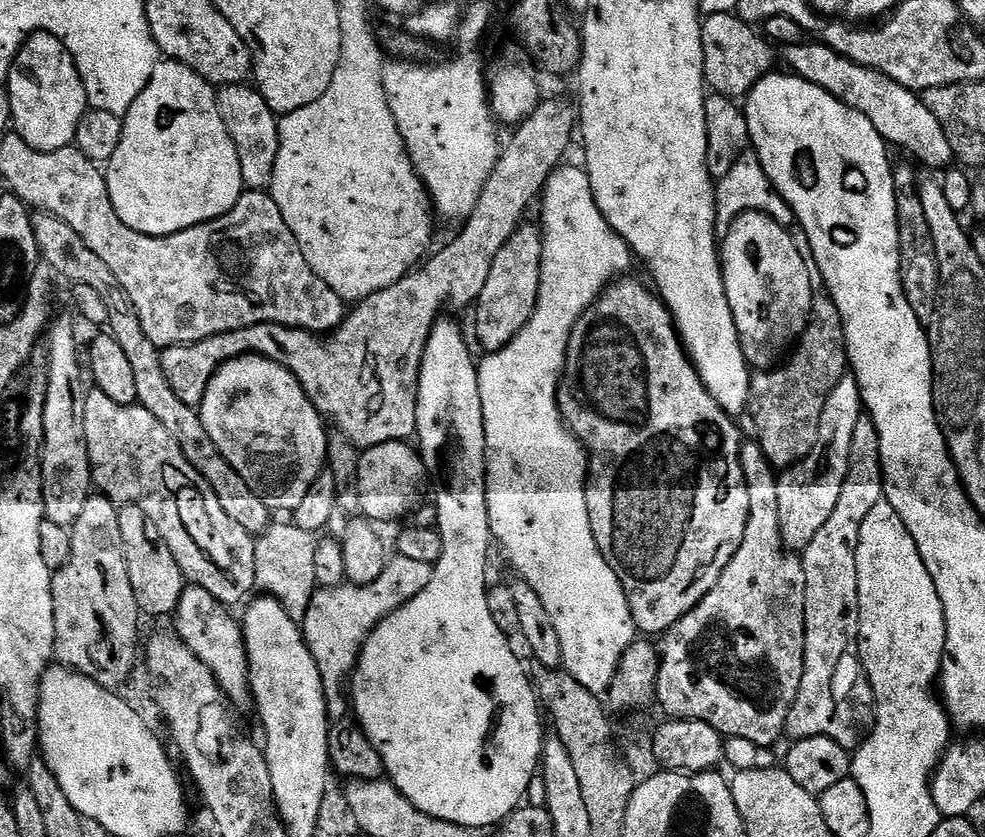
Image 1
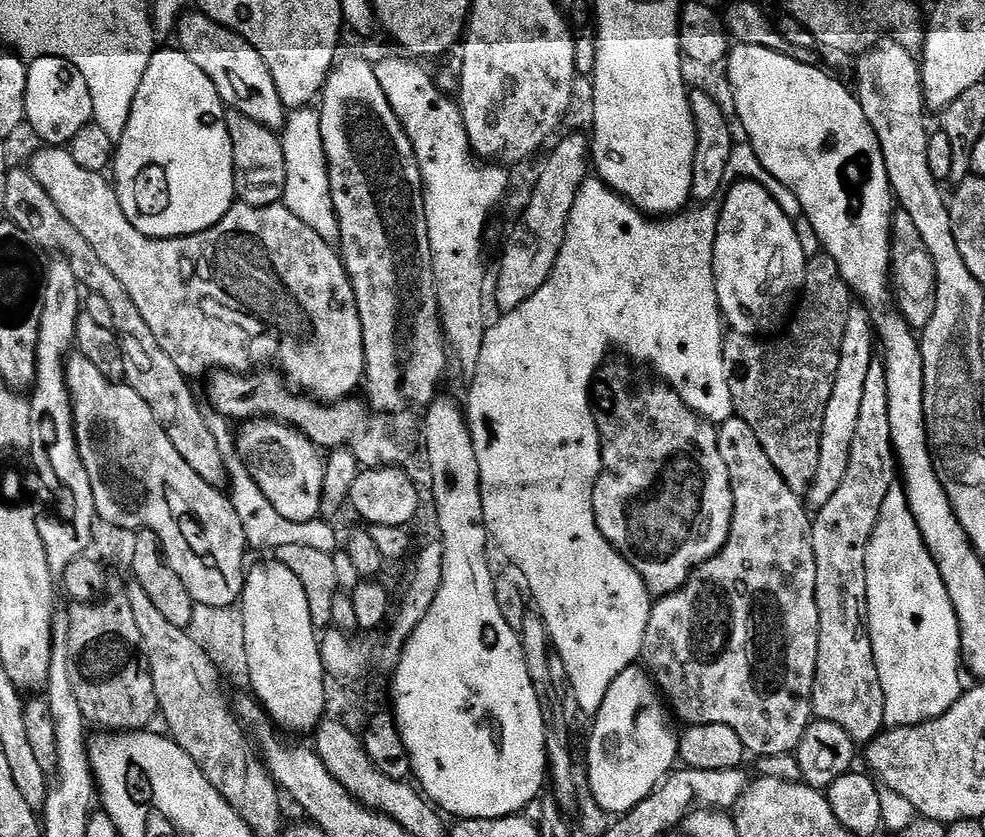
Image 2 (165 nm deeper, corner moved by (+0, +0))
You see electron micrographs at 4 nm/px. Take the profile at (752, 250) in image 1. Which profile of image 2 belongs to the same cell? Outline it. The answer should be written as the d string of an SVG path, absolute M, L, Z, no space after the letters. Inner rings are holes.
M741 178L729 188L722 196L724 204L719 205L720 217L712 251L712 273L720 303L720 315L731 331L759 337L771 333L768 332L771 328L779 329L793 311L794 297L801 291L805 281L804 244L796 233L794 220L783 212L759 179Z

